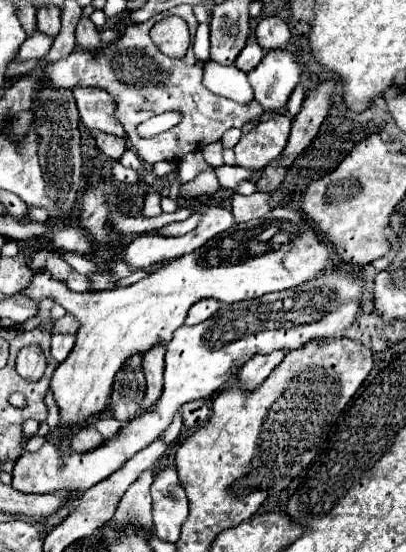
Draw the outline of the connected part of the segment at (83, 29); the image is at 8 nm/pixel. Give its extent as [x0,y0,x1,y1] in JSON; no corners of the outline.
[75,18,105,52]

